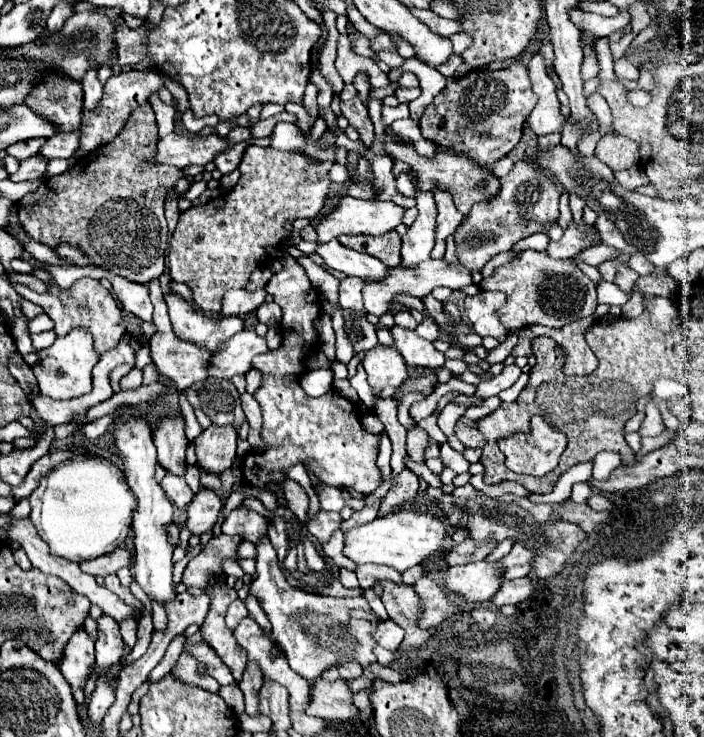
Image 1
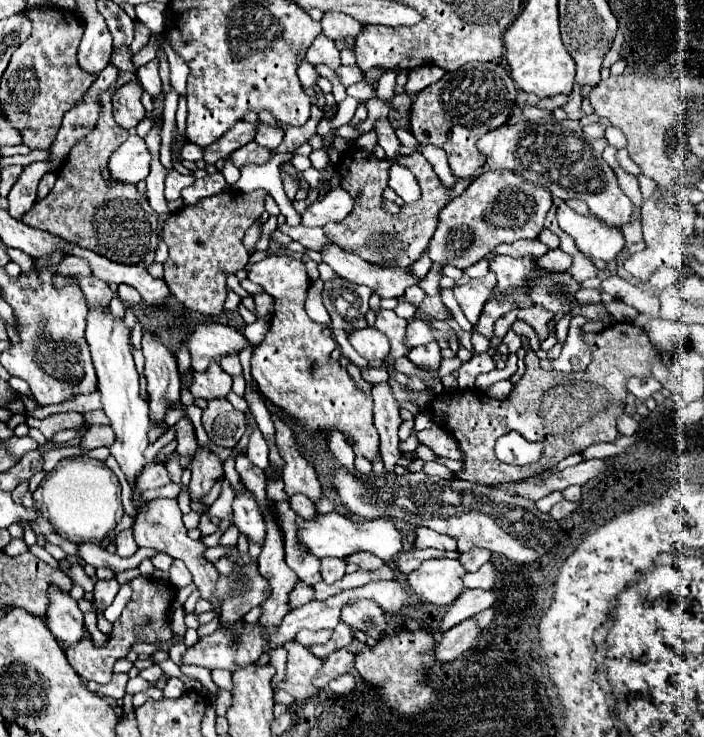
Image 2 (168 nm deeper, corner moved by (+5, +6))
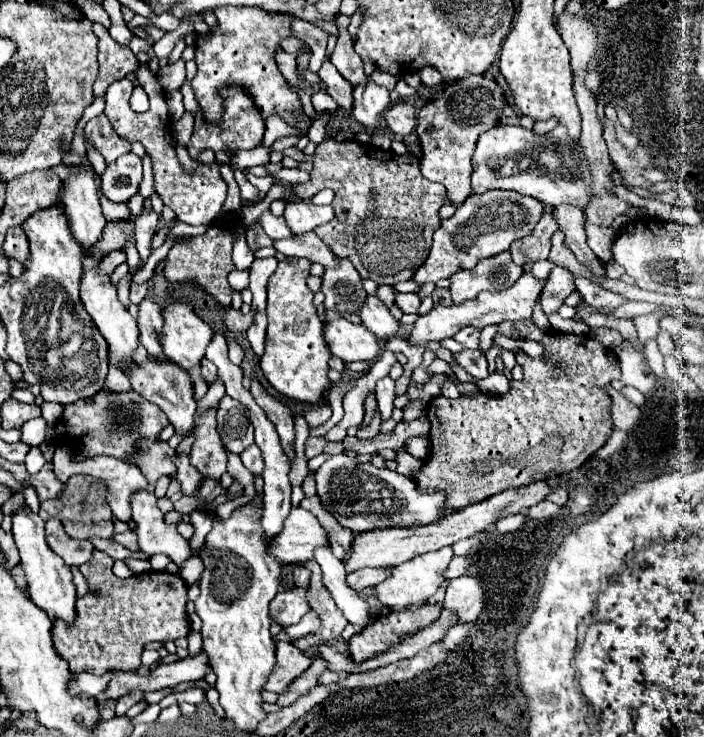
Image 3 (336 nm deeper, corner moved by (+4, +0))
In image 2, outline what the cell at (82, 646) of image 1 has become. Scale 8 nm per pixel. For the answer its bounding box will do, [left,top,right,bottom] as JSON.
[47,588,85,650]

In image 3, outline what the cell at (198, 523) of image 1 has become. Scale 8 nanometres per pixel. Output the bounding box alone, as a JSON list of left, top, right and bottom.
[190,408,226,480]

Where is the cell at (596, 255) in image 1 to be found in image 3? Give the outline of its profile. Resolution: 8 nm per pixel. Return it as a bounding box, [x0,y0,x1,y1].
[408,272,542,344]

